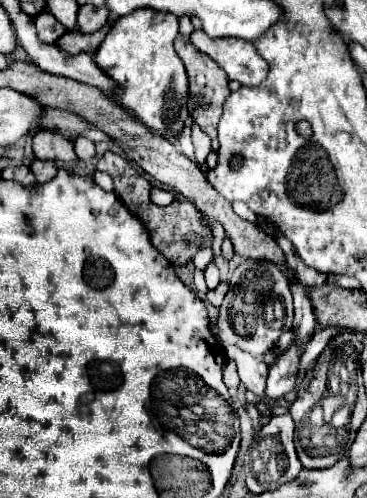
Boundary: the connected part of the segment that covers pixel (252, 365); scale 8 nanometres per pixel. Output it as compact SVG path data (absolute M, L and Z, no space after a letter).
M237 346L225 348L225 358L233 360L237 364L237 374L241 378L241 384L253 392L255 396L263 396L265 392L265 380L267 380L267 364L263 360L253 358L251 354L241 352Z

